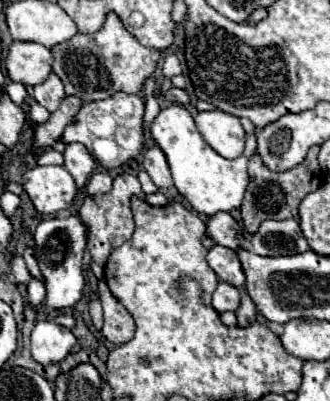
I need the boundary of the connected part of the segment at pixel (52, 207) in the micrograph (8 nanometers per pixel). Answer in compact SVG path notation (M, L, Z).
M34 166L24 172L22 186L42 214L56 214L70 208L78 194L76 182L64 166Z

